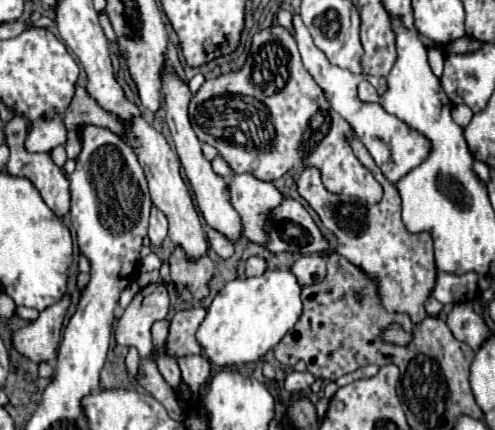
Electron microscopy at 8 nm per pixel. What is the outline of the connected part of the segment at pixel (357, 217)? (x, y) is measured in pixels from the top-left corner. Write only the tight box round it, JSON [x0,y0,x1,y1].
[297,167,437,323]

